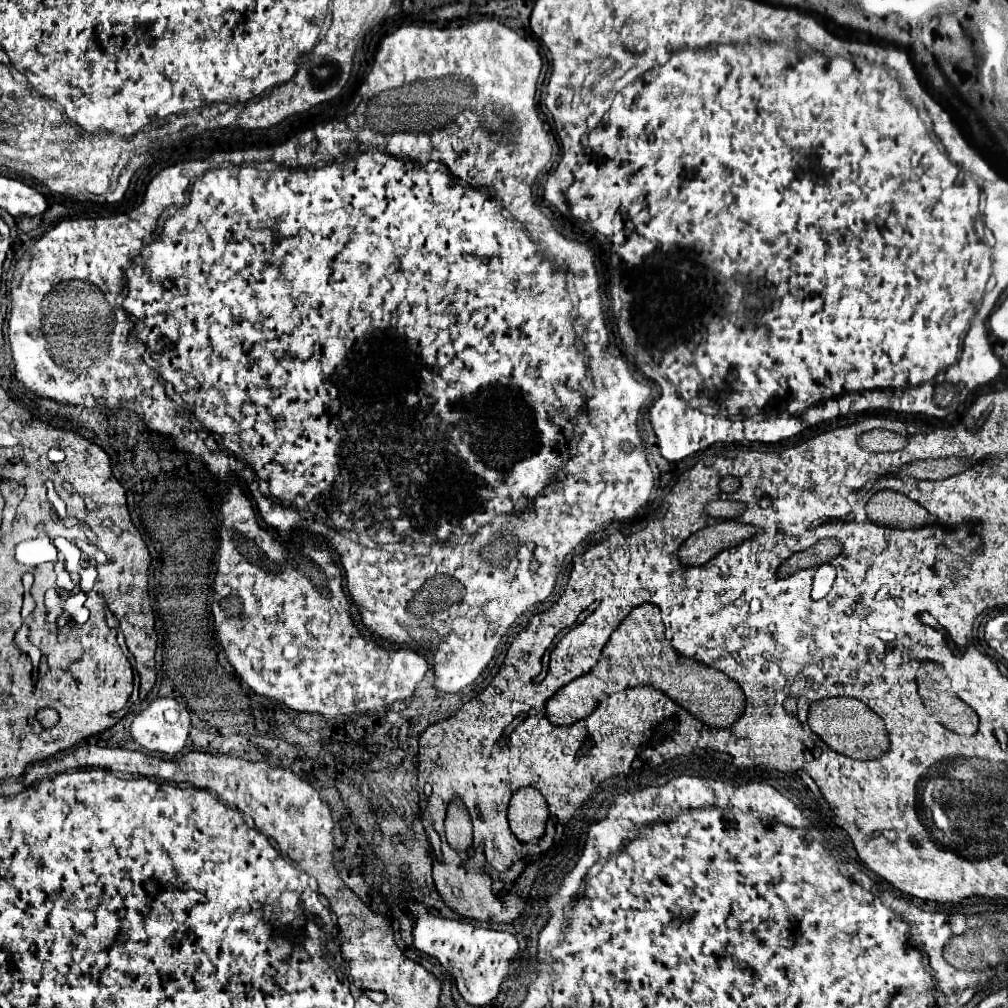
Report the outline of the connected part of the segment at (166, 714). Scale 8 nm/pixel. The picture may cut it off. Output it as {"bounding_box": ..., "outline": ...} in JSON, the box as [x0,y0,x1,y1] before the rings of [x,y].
{"bounding_box":[132,698,190,754],"outline":[[[156,698],[132,722],[132,738],[150,752],[178,754],[190,734],[190,714],[174,698]]]}

